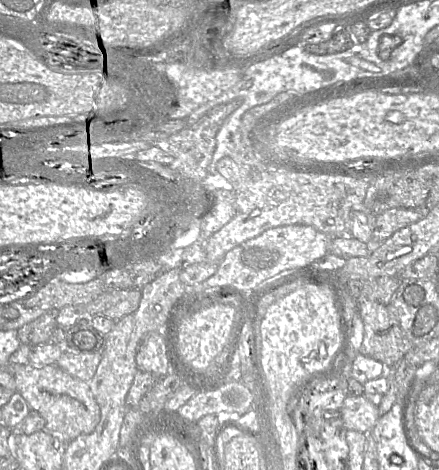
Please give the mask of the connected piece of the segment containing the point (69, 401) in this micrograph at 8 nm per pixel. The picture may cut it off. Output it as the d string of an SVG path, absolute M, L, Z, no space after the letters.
M33 364L7 365L5 369L12 374L16 389L27 402L30 410L36 411L45 421L45 429L57 436L63 442L68 443L82 434L88 434L94 430L100 419L99 406L89 388L88 382L83 382L66 373L57 365L35 366Z

